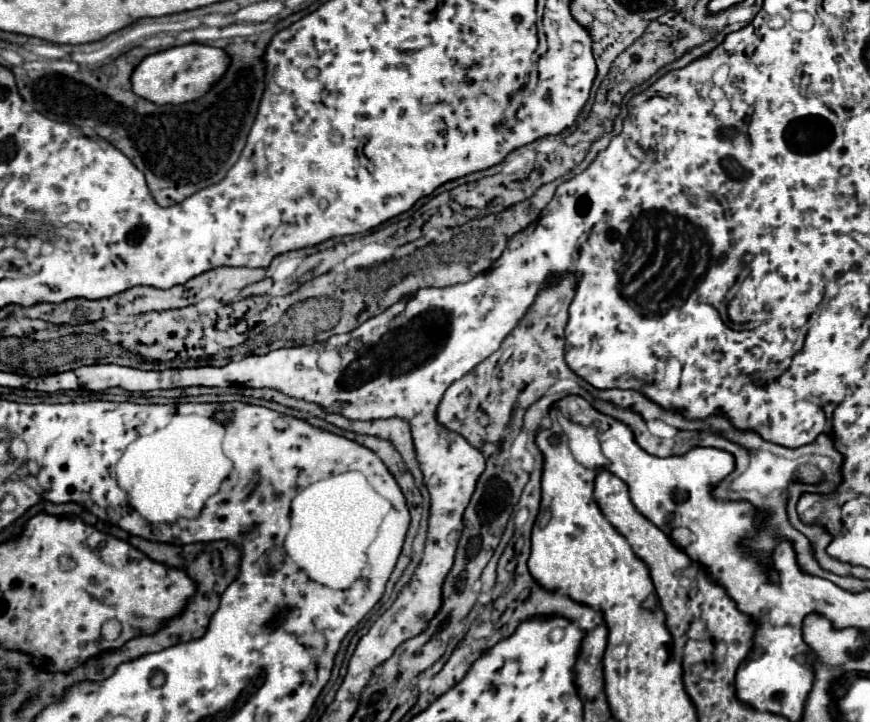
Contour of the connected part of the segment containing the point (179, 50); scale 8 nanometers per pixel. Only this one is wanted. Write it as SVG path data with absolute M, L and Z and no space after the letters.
M183 45L145 57L133 73L133 91L157 105L187 103L201 97L215 81L219 81L229 65L227 53L211 45Z

